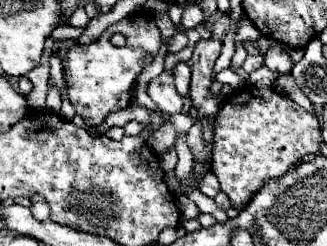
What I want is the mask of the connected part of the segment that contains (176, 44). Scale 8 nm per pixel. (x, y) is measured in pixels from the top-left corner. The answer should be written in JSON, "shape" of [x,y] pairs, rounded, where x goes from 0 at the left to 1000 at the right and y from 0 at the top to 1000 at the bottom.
{"shape":[[[538,130],[520,163],[514,163],[514,211],[550,211],[575,187],[575,154],[563,130]]]}

